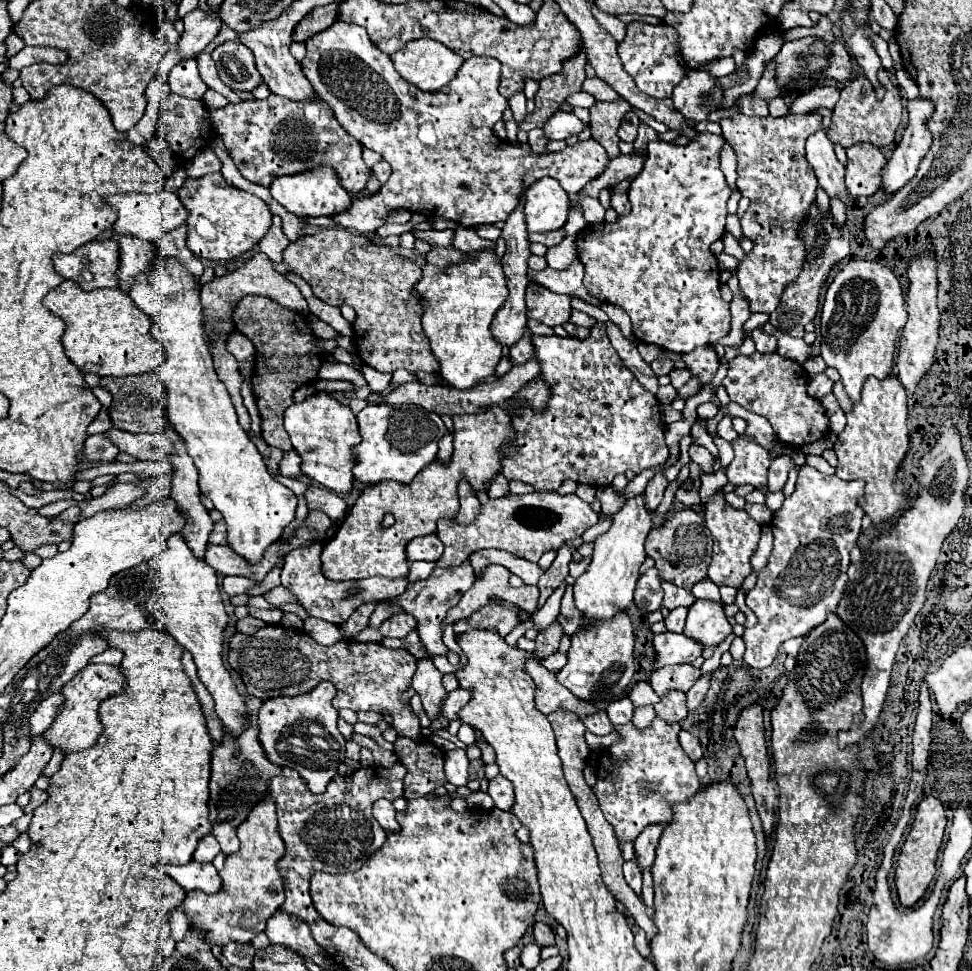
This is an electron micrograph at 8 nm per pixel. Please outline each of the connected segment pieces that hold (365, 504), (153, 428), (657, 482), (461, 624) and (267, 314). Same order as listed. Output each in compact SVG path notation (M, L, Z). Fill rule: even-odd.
M537 376L515 396L511 396L501 404L483 408L477 414L455 416L453 418L455 440L449 462L433 460L433 464L429 464L429 468L423 468L409 486L391 480L367 486L357 498L355 506L349 510L349 516L341 522L337 534L325 542L321 554L323 574L331 580L407 576L409 574L409 560L405 554L407 544L415 536L433 534L439 518L455 518L459 510L457 484L461 482L461 478L465 478L471 484L475 494L489 490L491 482L495 480L505 460L503 448L513 446L513 438L517 434L513 428L513 416L517 416L517 406L513 402L519 400L525 408L533 412L543 412L545 404L549 402L549 394L551 394L549 384L541 376ZM387 512L395 516L395 524L389 528L383 526L383 516Z
M155 372L139 374L139 376L125 376L125 378L101 378L99 386L113 394L113 404L109 406L109 418L115 428L125 432L163 432L163 416L159 412L159 394L163 390L161 380Z
M657 472L657 474L649 480L649 484L647 484L645 492L643 492L645 508L649 508L649 512L653 512L653 510L659 506L661 498L663 498L665 486L667 486L667 480L663 478L663 472Z
M491 598L483 608L473 612L469 618L455 622L455 634L471 628L497 628L501 636L507 636L519 624L521 608L501 598Z
M245 296L233 312L233 322L237 332L247 334L257 350L255 354L257 364L251 378L257 408L263 418L261 436L269 446L289 450L291 440L283 428L283 412L287 406L293 404L291 394L305 382L313 382L317 378L317 370L321 366L321 356L319 350L315 348L317 338L313 336L307 324L307 316L281 308L277 306L277 302L261 296Z

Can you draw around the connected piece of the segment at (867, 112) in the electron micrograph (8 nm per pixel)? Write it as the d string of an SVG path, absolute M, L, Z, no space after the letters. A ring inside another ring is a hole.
M885 70L879 72L879 80L887 88L887 94L881 102L875 98L875 90L869 84L869 80L865 80L863 74L859 74L855 80L847 82L843 86L841 98L833 108L833 124L831 124L831 130L829 130L829 140L831 142L841 144L843 148L847 148L851 144L857 144L857 140L861 136L861 140L883 148L883 146L895 141L895 134L901 124L903 110L899 88L889 80Z

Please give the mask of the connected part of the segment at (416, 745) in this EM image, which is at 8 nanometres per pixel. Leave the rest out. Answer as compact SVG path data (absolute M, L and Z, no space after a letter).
M399 736L395 740L395 754L407 768L407 776L403 780L403 796L407 800L427 796L435 788L447 784L443 772L445 752L441 752L441 748L437 748L435 744L429 744L429 740L409 740L405 736Z

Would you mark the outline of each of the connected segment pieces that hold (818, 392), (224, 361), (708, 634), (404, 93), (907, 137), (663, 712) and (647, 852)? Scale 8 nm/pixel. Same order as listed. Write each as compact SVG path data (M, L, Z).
M813 374L813 376L809 378L809 384L807 384L807 392L809 392L809 396L813 396L815 400L823 398L825 394L829 394L831 388L833 388L833 382L831 382L825 374Z
M213 336L213 360L215 360L215 370L219 374L219 380L225 384L233 406L237 410L239 416L239 424L241 428L251 436L251 416L247 412L247 408L243 406L243 398L241 398L241 372L239 372L239 364L237 360L225 350L225 336Z
M695 600L689 608L687 624L683 634L701 642L703 646L713 646L723 642L731 634L731 624L725 616L725 604L715 600Z
M337 20L325 32L317 32L317 36L311 36L305 44L307 56L303 58L301 68L317 96L327 102L337 122L351 136L355 136L363 146L379 152L383 160L391 164L391 176L377 192L367 196L355 196L351 200L349 212L339 212L337 216L331 216L335 224L351 228L359 234L375 232L381 224L385 224L389 212L399 208L425 214L429 218L441 216L467 228L495 224L499 220L505 220L519 202L519 192L523 190L521 182L533 184L543 176L551 176L559 180L567 192L577 192L577 188L583 188L589 180L597 176L597 154L607 154L603 146L595 140L577 142L575 146L567 146L561 152L551 152L543 156L523 152L513 144L499 140L493 134L493 124L501 120L501 114L509 104L497 90L501 64L489 56L473 56L465 60L457 76L443 90L423 92L413 84L407 84L397 74L391 58L371 44L363 26Z
M915 98L907 104L907 112L909 124L883 170L883 186L887 192L897 192L915 176L921 158L931 146L931 136L925 128L925 120L933 114L931 100Z
M669 692L667 696L663 696L657 704L655 704L655 712L657 718L675 724L681 722L687 716L687 708L685 708L685 694L681 692Z
M649 824L649 828L645 828L645 832L641 832L641 836L637 836L635 852L639 856L641 868L649 868L653 864L655 848L657 848L657 842L659 842L659 836L663 830L665 830L665 824Z

